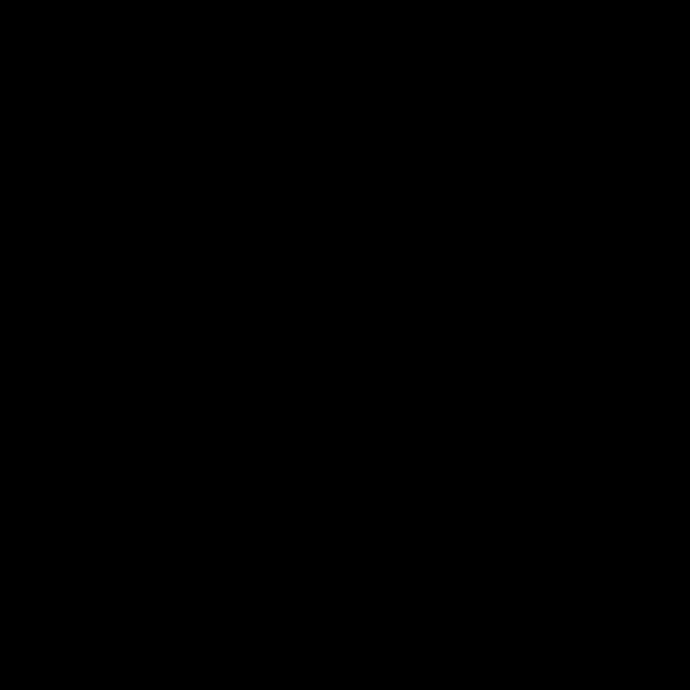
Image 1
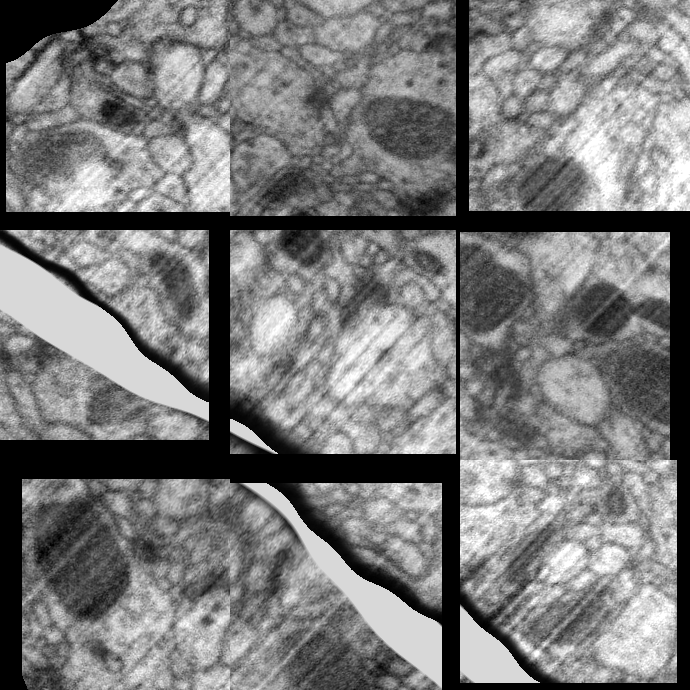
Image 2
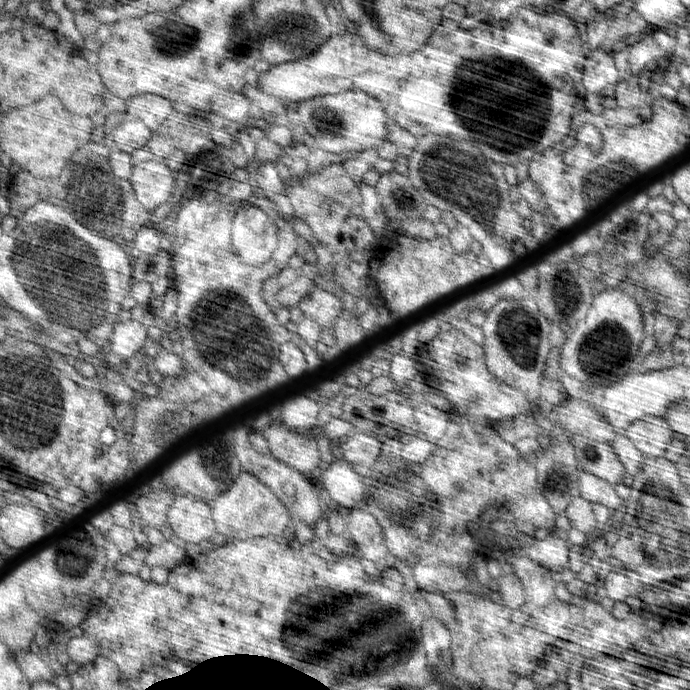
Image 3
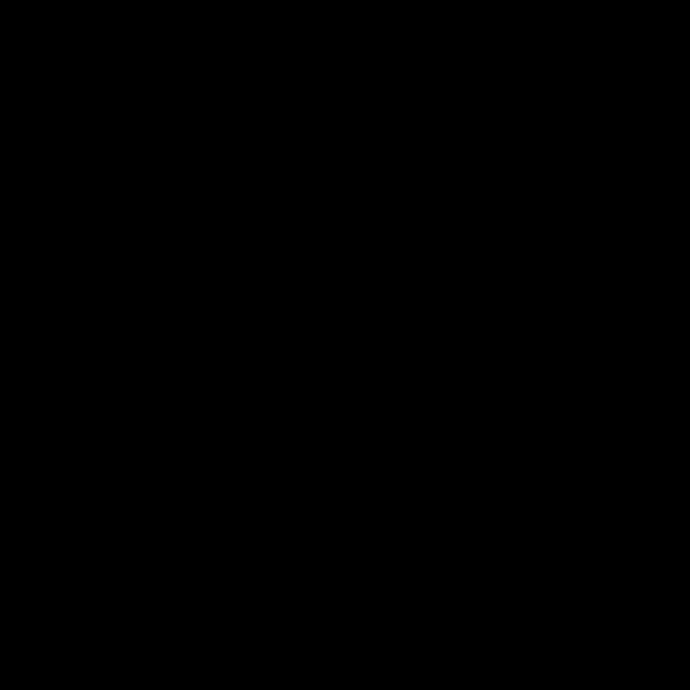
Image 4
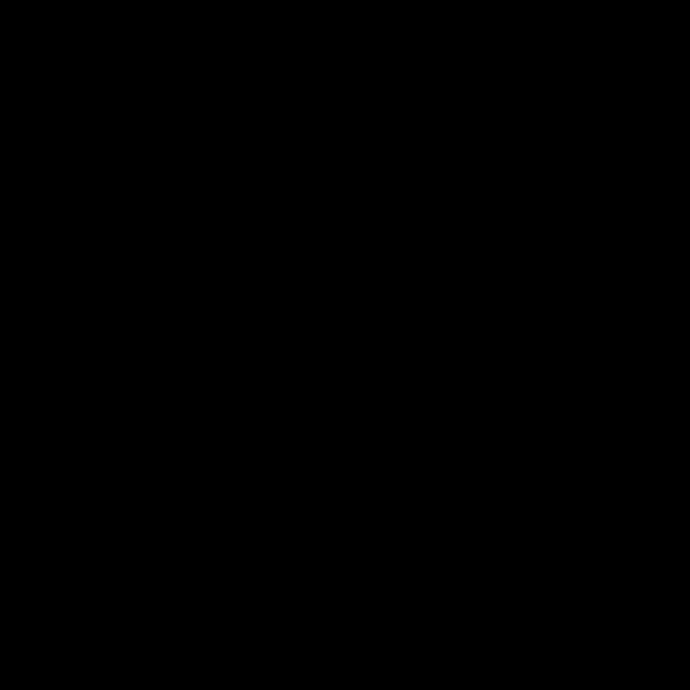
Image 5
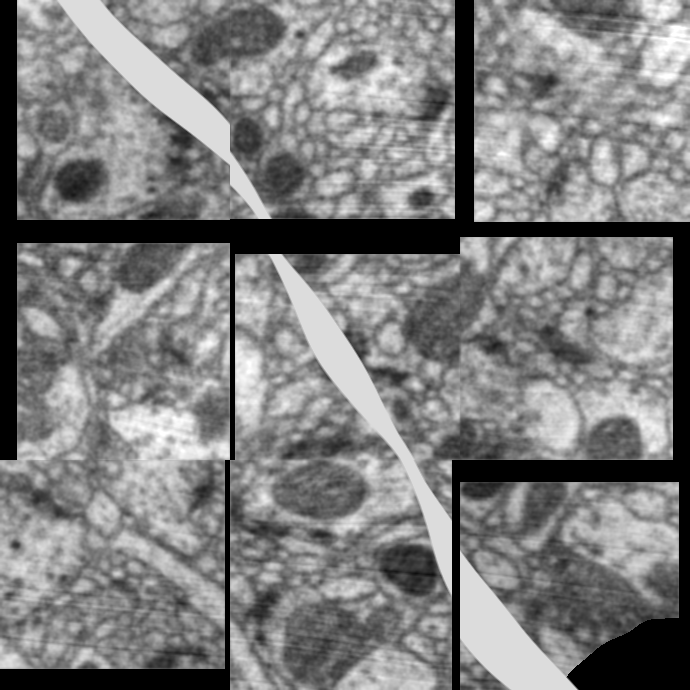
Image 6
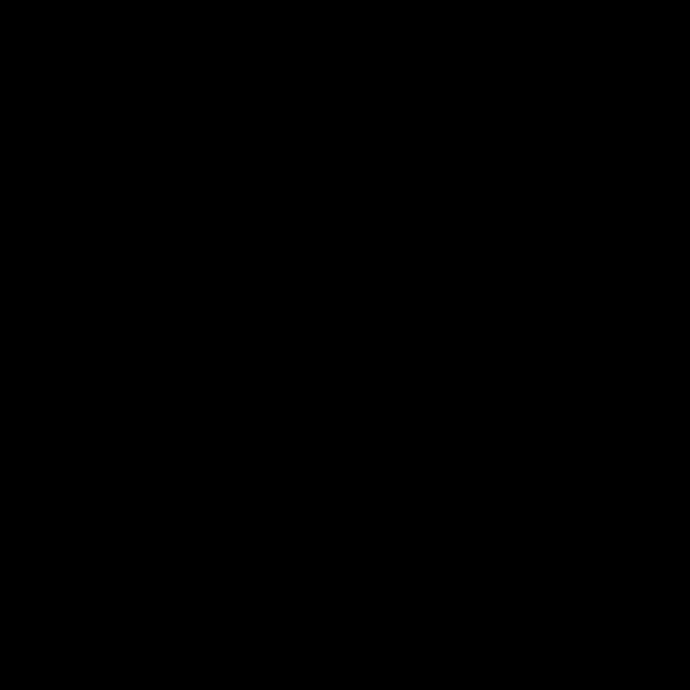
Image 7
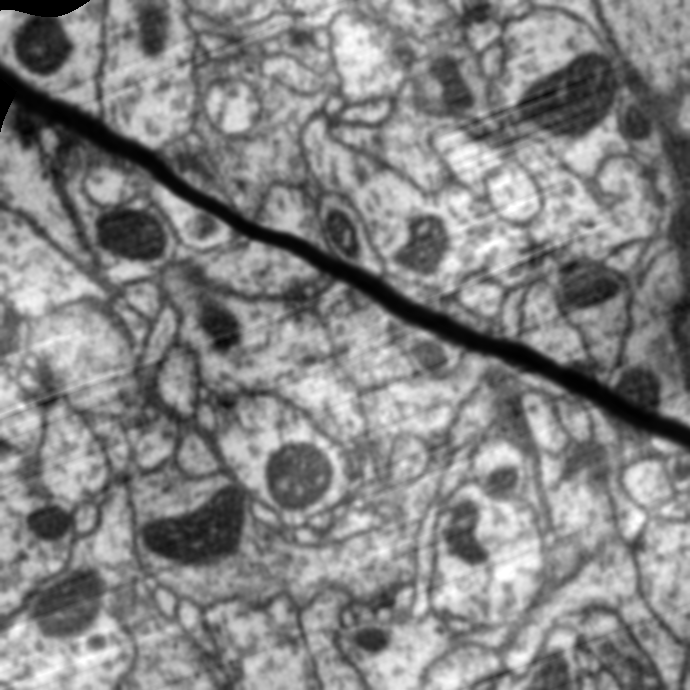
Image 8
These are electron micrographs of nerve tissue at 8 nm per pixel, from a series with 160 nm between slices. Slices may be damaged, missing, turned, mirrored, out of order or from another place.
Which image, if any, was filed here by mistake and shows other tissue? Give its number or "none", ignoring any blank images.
8

